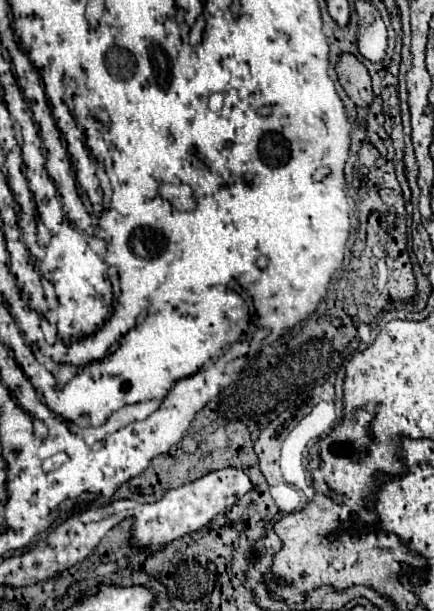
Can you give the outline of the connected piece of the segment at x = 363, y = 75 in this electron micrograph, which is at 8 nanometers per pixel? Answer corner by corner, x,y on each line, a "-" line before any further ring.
340,55
336,63
336,73
340,77
340,83
348,97
356,103
356,107
368,107
374,99
372,95
372,83
368,69
354,57
354,55

